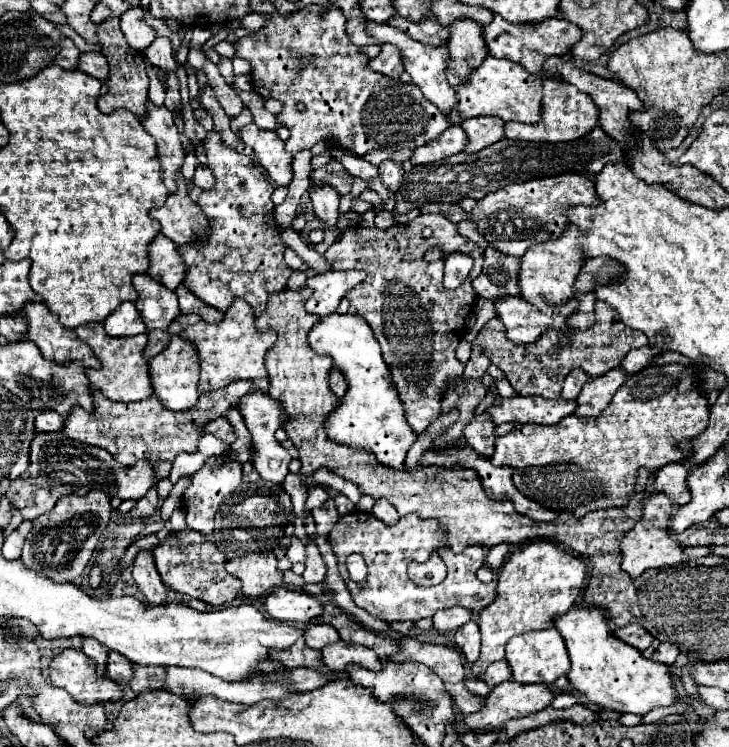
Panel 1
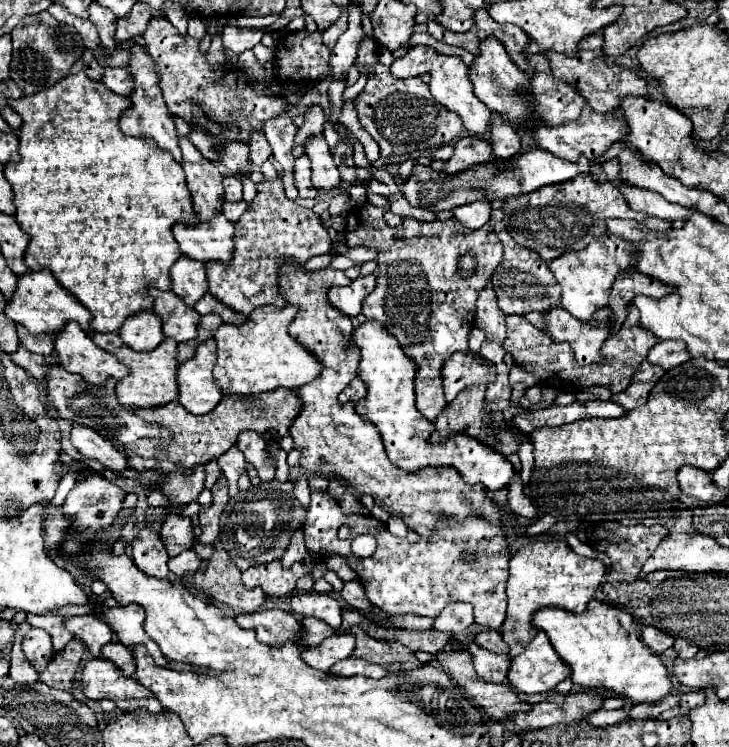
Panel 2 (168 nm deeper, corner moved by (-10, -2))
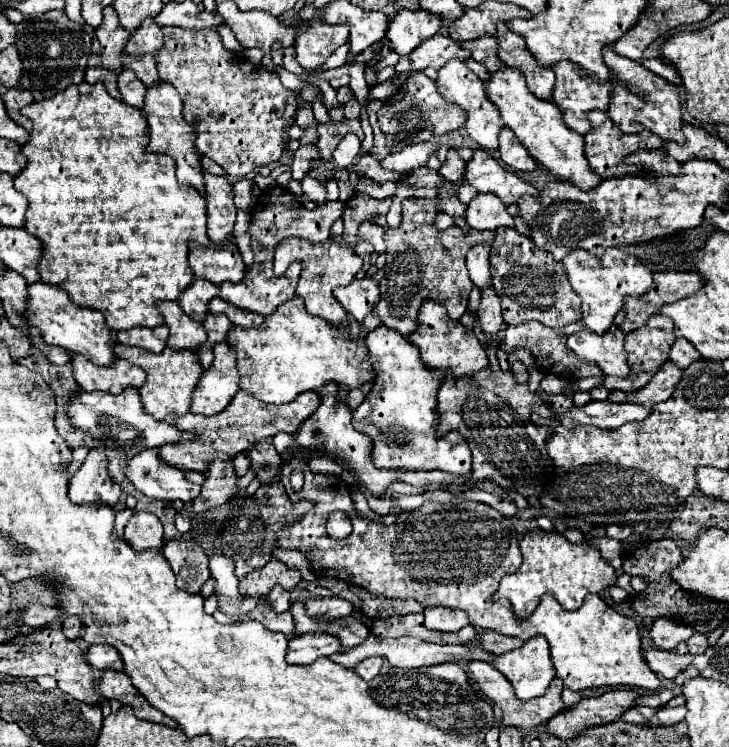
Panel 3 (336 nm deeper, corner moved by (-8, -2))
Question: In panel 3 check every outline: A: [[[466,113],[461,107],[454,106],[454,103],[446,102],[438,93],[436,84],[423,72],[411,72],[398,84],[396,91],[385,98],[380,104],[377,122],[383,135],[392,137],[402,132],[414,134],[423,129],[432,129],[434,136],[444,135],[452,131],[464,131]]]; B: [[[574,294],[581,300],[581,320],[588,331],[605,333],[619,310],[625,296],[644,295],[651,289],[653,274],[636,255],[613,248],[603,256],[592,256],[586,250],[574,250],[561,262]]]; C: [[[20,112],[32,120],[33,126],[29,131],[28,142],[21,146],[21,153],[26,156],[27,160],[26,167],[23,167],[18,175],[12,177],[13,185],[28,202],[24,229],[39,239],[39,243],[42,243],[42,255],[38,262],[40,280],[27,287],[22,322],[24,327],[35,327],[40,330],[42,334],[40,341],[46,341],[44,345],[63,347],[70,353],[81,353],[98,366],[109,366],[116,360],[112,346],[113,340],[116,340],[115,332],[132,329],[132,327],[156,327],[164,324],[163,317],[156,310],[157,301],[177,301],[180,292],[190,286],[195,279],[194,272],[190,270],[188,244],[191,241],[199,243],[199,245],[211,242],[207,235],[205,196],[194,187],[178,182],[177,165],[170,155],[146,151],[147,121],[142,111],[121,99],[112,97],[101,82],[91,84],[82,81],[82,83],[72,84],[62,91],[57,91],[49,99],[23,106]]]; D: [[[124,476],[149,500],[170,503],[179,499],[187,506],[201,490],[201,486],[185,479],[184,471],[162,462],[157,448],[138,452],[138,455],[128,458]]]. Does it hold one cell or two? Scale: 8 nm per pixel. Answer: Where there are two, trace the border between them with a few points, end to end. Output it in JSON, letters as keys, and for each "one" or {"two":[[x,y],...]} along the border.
{"A":"one","B":"one","C":{"two":[[40,280],[56,283],[76,304],[97,310],[104,318],[105,324],[114,332]]},"D":"one"}

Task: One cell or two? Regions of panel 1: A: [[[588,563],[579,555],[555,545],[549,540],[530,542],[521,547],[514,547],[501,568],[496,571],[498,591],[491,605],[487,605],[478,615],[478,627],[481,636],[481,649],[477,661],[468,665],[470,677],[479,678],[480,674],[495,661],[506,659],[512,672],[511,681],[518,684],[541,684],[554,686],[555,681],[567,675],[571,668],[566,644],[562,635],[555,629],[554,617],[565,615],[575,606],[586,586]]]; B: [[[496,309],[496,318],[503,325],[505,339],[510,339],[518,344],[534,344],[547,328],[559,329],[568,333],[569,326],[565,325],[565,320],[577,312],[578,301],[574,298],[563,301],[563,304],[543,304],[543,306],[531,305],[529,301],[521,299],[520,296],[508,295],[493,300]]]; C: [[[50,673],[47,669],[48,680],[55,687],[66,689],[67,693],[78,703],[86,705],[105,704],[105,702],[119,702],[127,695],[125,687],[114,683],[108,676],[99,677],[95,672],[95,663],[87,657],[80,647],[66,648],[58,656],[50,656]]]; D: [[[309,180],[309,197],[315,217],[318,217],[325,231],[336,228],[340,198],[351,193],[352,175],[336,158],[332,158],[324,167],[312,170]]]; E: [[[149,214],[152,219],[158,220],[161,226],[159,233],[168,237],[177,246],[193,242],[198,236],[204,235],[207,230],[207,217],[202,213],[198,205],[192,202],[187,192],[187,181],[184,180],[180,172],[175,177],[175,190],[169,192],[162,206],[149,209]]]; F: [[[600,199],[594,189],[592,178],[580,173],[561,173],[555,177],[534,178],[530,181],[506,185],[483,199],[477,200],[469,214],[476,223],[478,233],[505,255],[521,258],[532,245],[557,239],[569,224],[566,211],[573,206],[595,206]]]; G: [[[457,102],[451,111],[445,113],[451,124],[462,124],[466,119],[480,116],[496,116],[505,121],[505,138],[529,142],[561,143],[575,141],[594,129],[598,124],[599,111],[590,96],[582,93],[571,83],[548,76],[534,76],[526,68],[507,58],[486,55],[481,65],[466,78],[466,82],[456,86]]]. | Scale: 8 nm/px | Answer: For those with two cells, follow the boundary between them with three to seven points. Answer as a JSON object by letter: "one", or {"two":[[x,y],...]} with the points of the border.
{"A":{"two":[[554,628],[529,630],[515,635],[505,645],[505,657]]},"B":"one","C":"one","D":{"two":[[311,188],[319,185],[330,185],[336,191],[339,198]]},"E":"one","F":"one","G":{"two":[[544,77],[541,80],[539,119],[535,122],[505,122]]}}

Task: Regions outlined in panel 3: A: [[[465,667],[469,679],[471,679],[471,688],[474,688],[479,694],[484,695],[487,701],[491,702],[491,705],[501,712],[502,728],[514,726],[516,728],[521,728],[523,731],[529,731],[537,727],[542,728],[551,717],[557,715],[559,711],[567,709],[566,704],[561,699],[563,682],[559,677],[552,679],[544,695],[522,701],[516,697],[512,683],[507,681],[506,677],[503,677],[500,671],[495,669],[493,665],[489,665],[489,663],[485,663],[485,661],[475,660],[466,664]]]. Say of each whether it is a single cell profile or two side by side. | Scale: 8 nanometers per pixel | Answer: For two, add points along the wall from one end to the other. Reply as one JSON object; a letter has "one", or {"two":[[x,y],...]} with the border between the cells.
{"A":"one"}

